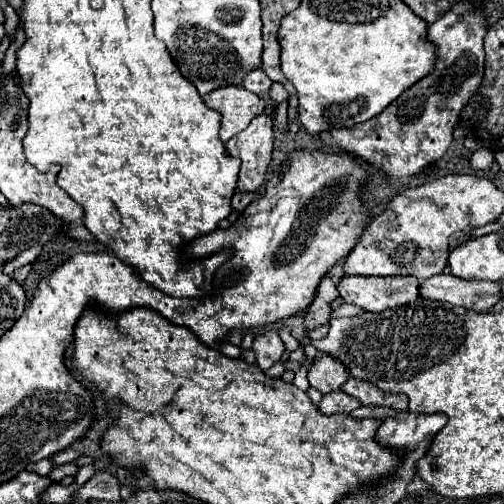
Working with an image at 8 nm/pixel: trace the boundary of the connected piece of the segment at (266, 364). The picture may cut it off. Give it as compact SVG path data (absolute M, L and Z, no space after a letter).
M271 329L271 331L265 331L265 333L255 337L253 351L255 351L255 357L257 357L257 365L263 371L267 371L273 363L277 363L281 359L281 353L285 351L285 345L279 339L277 331Z

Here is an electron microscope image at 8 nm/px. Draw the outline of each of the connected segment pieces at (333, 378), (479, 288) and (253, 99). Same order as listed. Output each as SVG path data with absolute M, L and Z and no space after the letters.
M329 355L319 357L307 371L309 385L321 391L323 395L337 391L349 377L351 377L349 369L337 357L329 357Z
M439 273L425 279L419 285L419 293L425 299L447 301L479 313L487 313L501 301L501 283L493 281L465 281L451 273Z
M235 85L207 93L203 101L209 109L221 113L219 137L223 143L227 143L233 135L239 135L243 129L247 129L251 119L263 113L267 107L263 97Z

